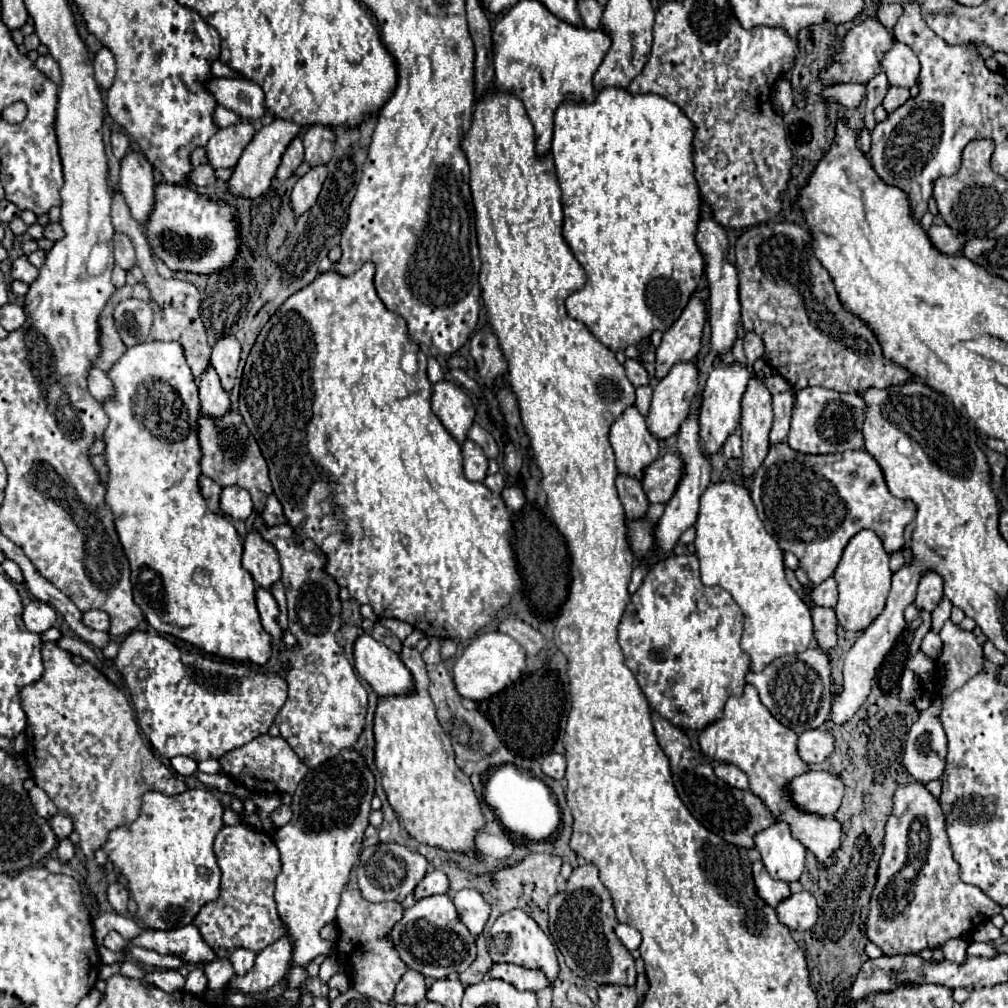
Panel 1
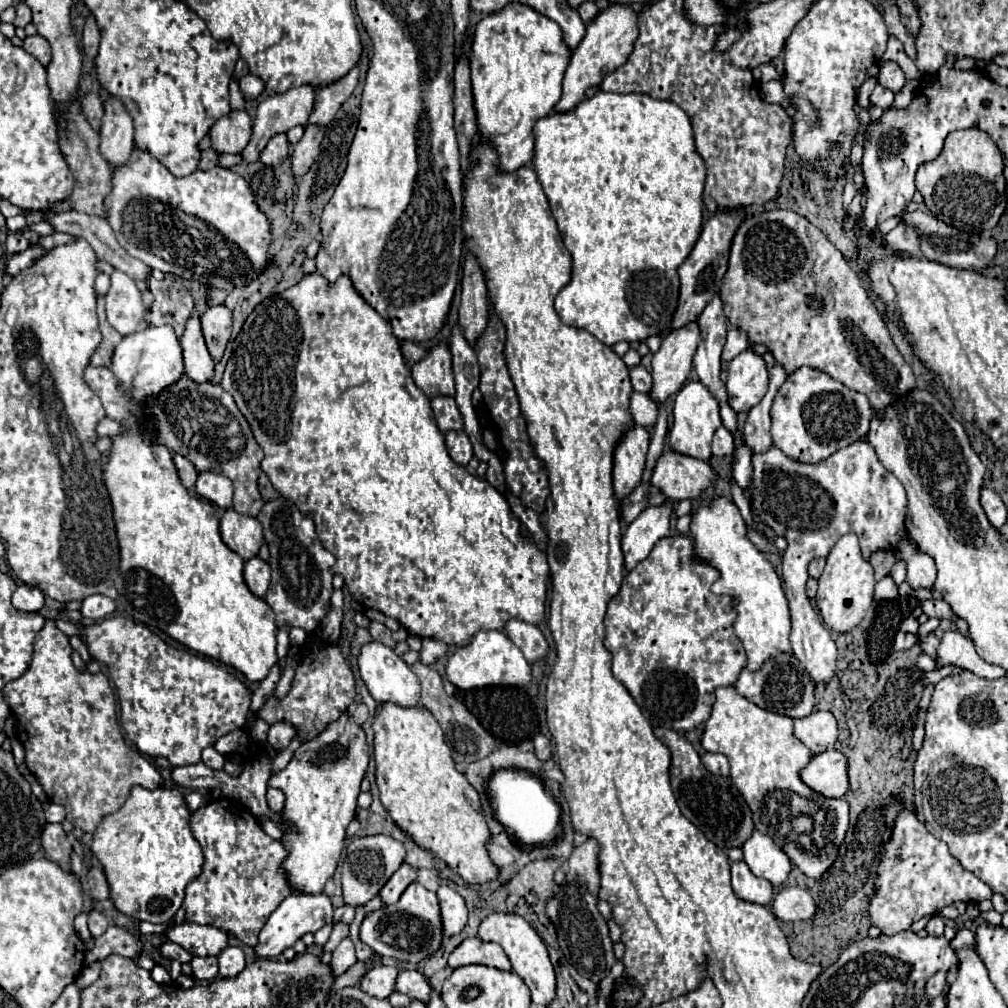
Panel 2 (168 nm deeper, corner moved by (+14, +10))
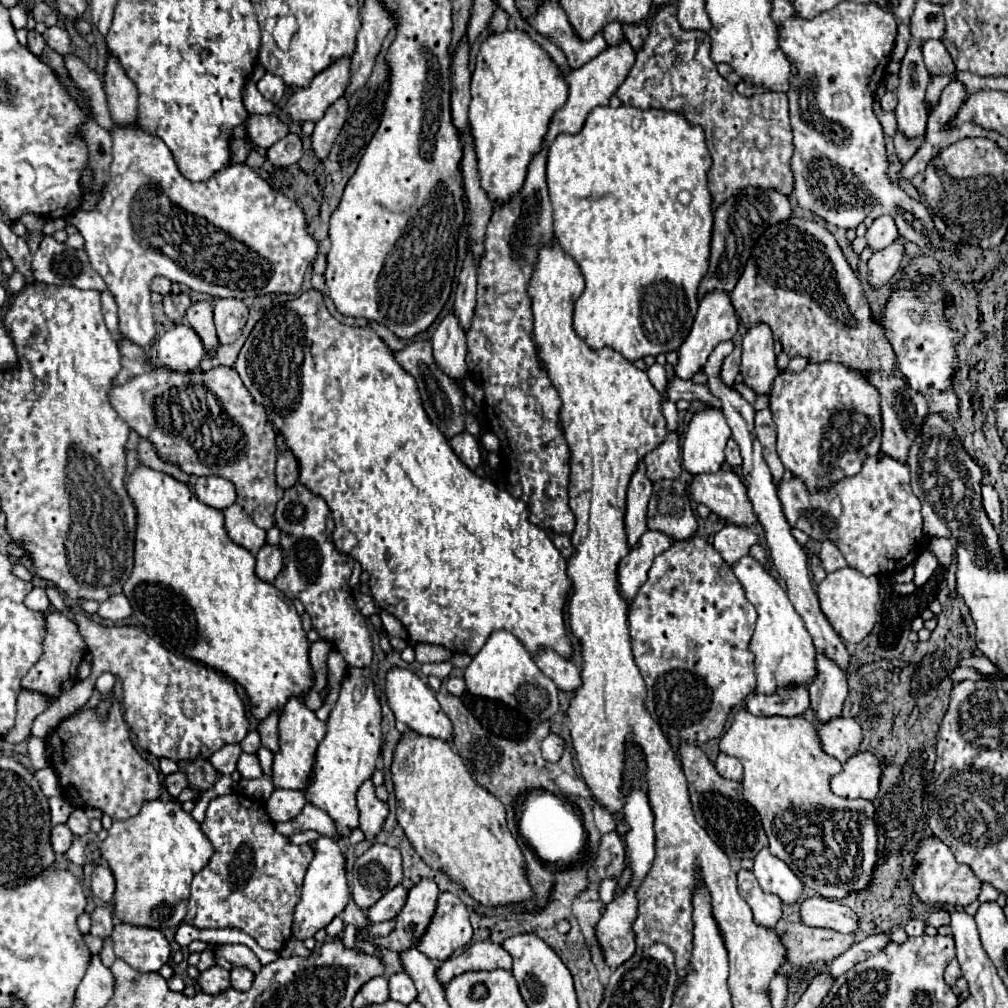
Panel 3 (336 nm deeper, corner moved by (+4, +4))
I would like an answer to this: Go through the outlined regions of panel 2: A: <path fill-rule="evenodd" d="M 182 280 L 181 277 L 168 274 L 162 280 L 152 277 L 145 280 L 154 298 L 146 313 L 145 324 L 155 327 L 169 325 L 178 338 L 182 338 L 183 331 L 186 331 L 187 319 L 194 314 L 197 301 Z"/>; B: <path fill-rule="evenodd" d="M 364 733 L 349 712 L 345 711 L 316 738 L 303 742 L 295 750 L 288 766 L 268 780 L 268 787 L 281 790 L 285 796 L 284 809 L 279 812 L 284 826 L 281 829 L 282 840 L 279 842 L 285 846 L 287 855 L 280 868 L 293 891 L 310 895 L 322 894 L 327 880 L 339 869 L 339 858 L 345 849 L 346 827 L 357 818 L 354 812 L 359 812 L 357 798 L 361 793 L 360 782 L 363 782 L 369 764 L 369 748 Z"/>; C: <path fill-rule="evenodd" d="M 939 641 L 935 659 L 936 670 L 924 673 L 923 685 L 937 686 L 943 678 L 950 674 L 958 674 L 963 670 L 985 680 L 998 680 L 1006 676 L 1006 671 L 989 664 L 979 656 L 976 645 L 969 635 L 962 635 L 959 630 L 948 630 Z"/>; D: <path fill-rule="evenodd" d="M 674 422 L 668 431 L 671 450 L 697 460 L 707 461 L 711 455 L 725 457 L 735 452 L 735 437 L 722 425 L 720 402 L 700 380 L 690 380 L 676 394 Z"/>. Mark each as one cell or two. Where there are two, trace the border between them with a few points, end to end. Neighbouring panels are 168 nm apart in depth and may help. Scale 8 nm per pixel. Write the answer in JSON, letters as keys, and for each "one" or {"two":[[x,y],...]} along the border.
{"A":"one","B":"one","C":{"two":[[936,668],[952,663],[964,669]]},"D":{"two":[[722,425],[713,434],[711,439],[711,454]]}}

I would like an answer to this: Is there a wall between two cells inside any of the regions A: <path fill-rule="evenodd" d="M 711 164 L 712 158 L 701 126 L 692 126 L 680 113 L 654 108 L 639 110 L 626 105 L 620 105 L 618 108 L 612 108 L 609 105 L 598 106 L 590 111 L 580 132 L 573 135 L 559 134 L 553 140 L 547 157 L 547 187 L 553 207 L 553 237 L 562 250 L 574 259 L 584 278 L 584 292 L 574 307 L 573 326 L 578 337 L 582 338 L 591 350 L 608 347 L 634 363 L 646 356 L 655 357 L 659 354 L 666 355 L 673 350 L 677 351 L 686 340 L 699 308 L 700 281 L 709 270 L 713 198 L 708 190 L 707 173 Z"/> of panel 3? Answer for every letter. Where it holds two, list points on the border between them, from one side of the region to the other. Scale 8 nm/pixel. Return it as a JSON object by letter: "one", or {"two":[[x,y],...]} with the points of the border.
{"A":"one"}

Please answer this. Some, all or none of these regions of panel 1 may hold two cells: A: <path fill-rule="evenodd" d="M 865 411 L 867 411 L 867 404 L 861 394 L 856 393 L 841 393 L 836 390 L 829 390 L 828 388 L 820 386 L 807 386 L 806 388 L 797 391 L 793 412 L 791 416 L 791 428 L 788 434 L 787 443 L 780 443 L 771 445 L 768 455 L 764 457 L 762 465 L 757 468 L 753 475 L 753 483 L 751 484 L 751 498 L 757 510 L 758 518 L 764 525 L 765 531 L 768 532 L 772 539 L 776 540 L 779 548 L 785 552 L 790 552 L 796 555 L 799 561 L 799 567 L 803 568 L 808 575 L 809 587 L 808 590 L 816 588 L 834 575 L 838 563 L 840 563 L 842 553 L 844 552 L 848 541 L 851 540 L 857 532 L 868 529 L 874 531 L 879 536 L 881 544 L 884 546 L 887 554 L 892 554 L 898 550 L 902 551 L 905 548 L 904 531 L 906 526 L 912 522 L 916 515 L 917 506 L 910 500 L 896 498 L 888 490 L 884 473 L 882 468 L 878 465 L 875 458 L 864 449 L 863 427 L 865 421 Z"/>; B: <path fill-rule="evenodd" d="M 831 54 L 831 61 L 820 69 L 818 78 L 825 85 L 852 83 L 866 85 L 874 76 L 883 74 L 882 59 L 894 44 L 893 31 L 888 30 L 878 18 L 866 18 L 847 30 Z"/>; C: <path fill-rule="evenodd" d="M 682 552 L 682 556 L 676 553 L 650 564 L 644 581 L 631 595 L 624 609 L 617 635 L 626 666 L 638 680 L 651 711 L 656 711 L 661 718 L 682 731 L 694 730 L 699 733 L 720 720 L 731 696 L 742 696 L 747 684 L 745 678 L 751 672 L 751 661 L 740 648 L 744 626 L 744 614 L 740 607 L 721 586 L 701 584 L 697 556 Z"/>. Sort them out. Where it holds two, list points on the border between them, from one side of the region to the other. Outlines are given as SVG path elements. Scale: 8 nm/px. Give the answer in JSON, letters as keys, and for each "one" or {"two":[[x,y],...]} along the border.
{"A":{"two":[[786,443],[797,451],[810,454],[838,454],[848,449],[863,449]]},"B":"one","C":"one"}

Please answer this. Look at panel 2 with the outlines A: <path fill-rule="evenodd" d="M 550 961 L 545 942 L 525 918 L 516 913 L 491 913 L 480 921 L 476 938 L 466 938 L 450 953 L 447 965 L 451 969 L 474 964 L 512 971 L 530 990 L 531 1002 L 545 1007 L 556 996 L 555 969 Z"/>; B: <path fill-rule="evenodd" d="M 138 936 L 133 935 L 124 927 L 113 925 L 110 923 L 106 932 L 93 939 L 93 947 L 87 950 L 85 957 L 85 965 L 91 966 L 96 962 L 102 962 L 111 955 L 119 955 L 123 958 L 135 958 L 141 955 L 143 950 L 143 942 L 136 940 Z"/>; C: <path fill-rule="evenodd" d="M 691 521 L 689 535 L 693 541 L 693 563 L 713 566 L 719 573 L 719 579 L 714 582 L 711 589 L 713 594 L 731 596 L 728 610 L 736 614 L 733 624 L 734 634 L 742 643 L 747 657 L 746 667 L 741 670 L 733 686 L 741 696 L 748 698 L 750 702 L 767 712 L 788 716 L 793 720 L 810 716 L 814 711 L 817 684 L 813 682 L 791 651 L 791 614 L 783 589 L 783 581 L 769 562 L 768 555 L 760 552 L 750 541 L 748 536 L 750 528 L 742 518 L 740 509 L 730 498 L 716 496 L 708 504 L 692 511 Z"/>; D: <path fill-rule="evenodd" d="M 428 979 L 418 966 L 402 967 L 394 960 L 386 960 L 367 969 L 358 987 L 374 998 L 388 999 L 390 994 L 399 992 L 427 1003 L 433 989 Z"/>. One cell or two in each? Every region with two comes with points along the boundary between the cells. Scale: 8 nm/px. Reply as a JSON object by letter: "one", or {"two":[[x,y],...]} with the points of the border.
{"A":{"two":[[477,937],[482,941],[497,943],[509,960],[511,970]]},"B":"one","C":{"two":[[790,651],[775,653],[758,669],[752,670],[744,667]]},"D":{"two":[[402,967],[394,980],[395,991]]}}

